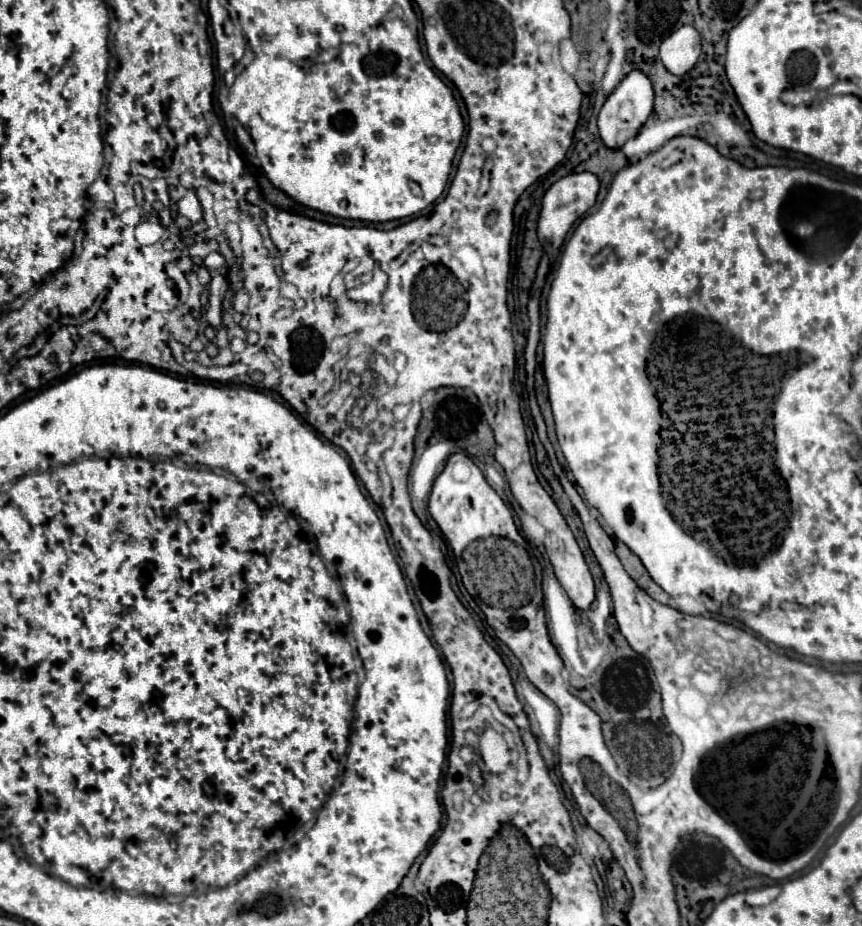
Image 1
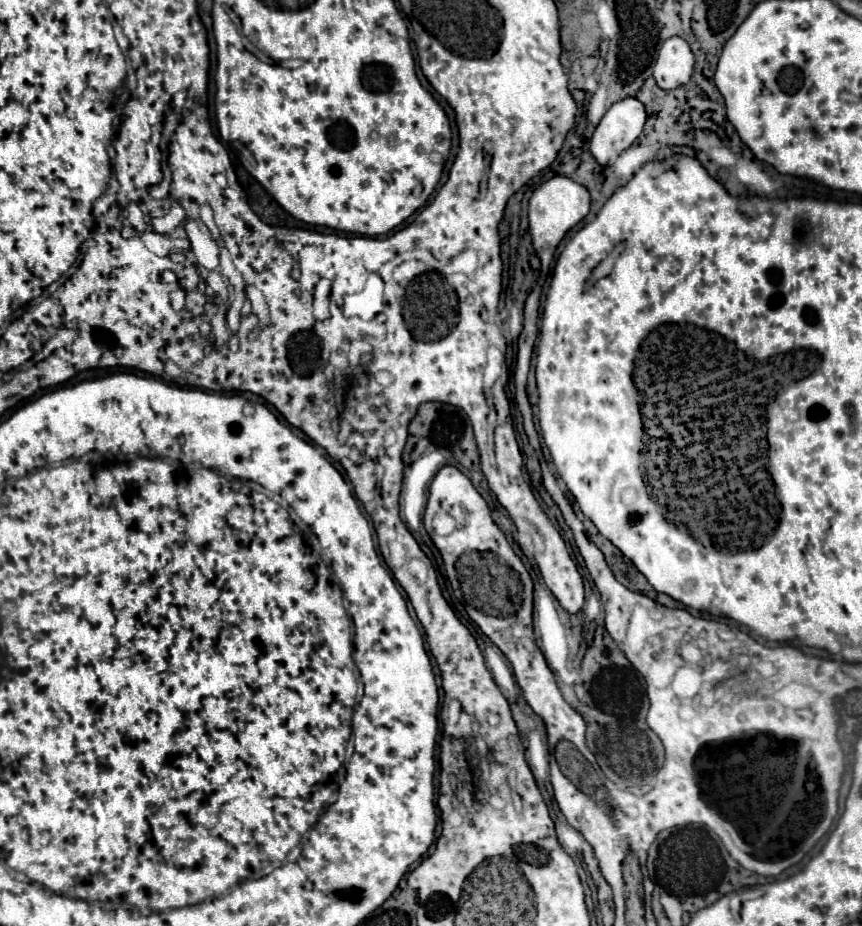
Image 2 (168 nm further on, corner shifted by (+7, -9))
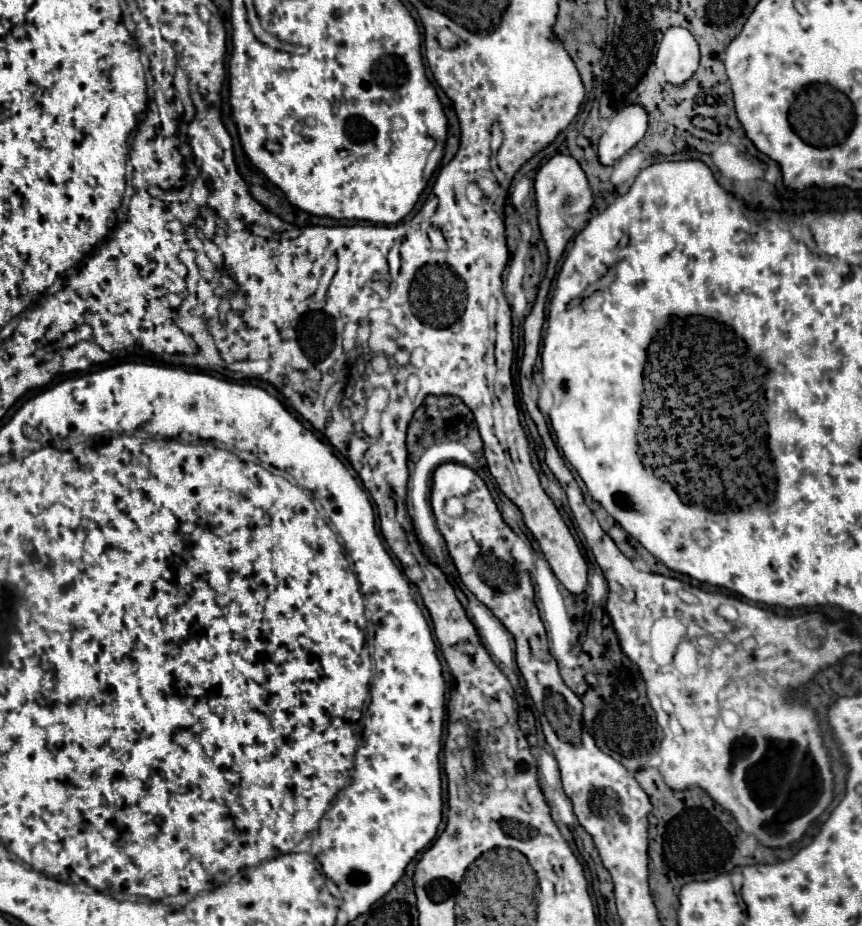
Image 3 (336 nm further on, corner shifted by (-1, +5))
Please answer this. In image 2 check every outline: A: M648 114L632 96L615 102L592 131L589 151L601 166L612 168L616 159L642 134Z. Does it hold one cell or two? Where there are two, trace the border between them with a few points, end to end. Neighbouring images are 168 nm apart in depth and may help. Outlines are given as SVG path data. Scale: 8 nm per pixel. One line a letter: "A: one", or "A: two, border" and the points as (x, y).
A: one

